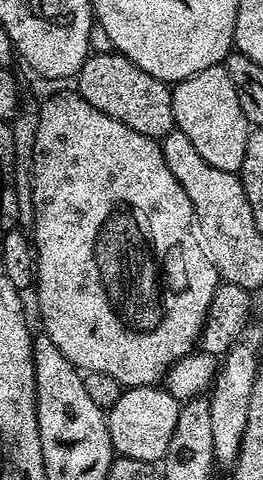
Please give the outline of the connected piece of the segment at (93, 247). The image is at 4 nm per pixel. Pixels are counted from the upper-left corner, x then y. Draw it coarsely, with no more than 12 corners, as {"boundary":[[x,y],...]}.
{"boundary":[[75,91],[33,137],[44,336],[157,385],[217,269],[160,144]]}

